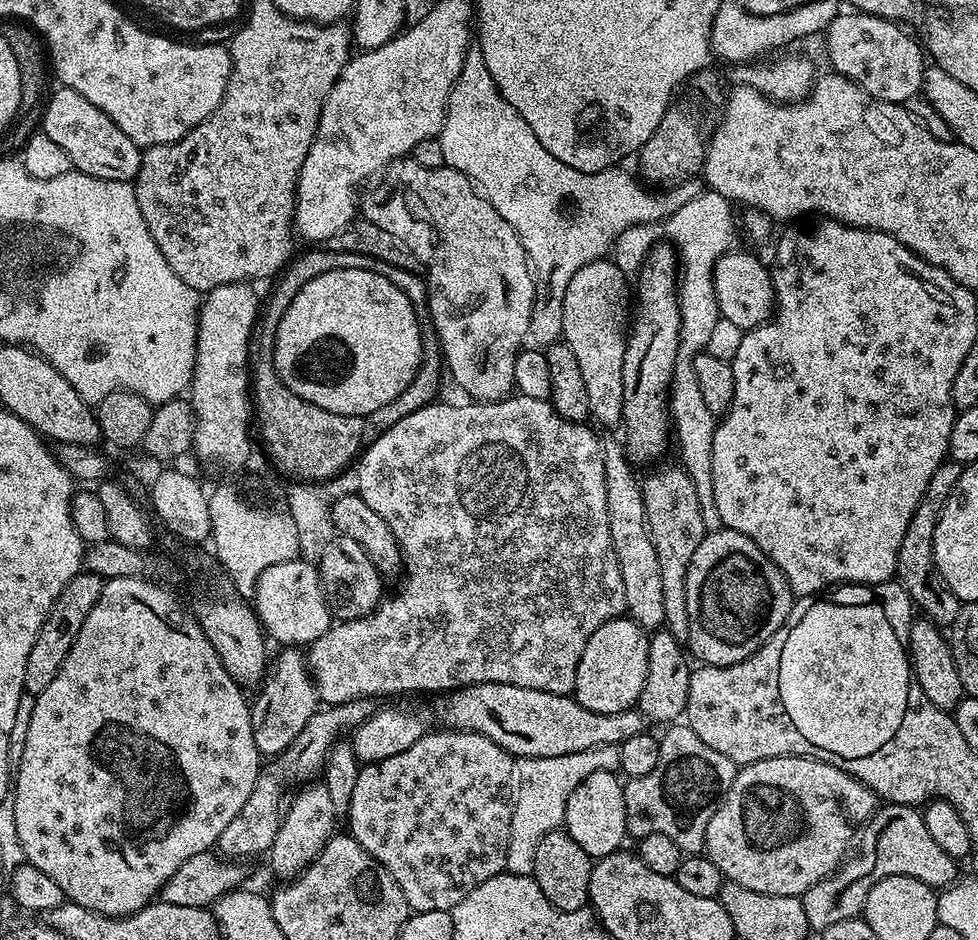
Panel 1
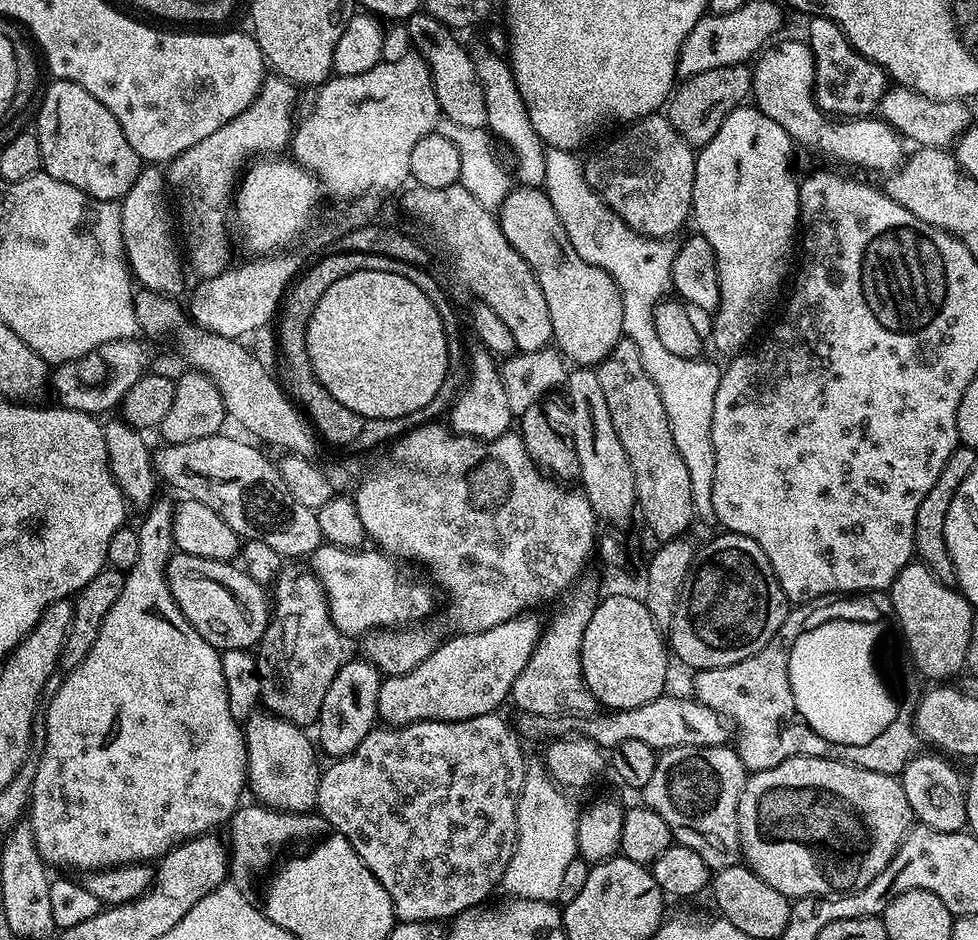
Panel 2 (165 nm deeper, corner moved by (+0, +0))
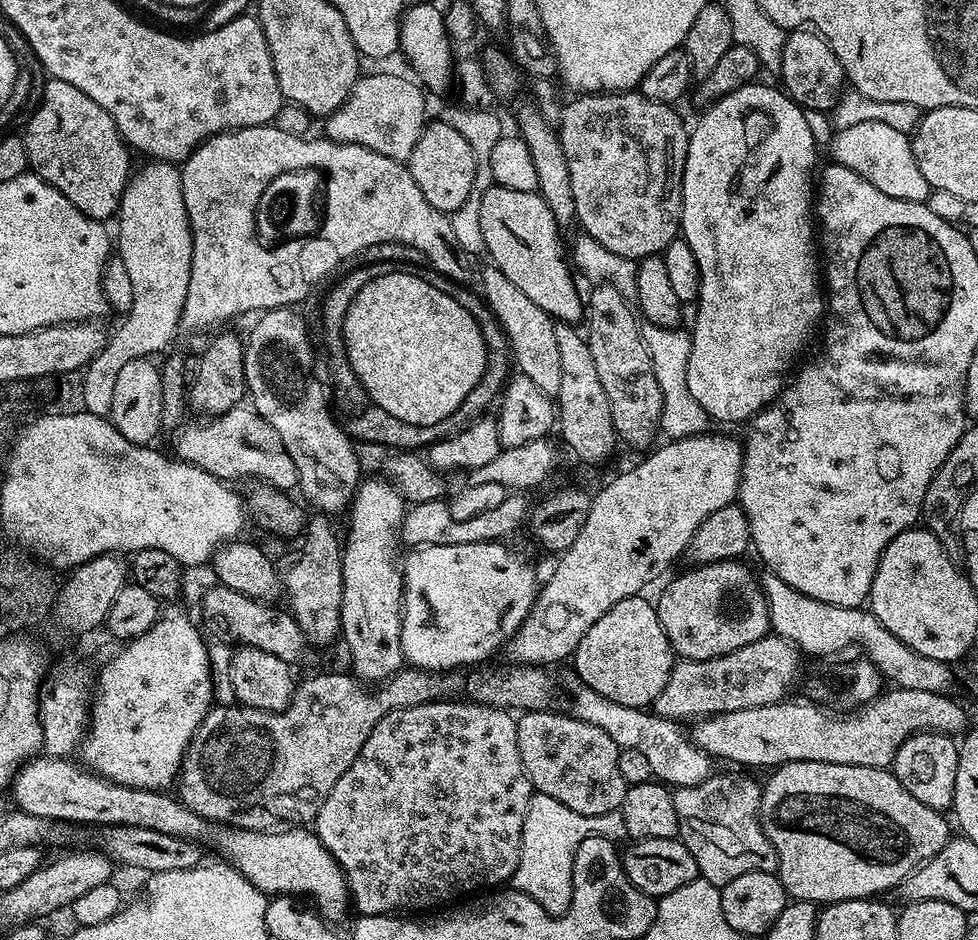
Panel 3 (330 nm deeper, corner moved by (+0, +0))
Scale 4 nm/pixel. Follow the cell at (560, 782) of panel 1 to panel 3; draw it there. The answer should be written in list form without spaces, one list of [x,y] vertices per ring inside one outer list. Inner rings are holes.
[[[536,792],[530,798],[530,806],[526,810],[526,822],[522,822],[522,850],[518,858],[516,873],[512,875],[511,887],[517,888],[522,894],[534,898],[542,910],[546,910],[550,915],[560,916],[570,906],[572,897],[572,871],[574,870],[574,854],[582,842],[591,836],[602,836],[612,834],[612,831],[623,829],[624,819],[619,814],[610,816],[587,816],[578,814],[578,810],[570,810],[570,806],[562,806],[555,798],[550,798],[550,794]]]

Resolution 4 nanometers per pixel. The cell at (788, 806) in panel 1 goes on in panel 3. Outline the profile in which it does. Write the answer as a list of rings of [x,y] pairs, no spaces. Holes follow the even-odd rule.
[[[790,762],[781,764],[769,776],[772,777],[766,782],[763,781],[760,793],[760,825],[778,854],[780,863],[778,875],[792,900],[809,900],[811,904],[827,906],[843,900],[867,900],[879,897],[881,895],[879,892],[888,892],[891,888],[893,891],[925,860],[934,858],[934,854],[938,854],[938,850],[942,850],[942,846],[946,846],[946,842],[950,839],[948,824],[944,821],[945,813],[930,810],[930,806],[922,806],[922,802],[918,802],[918,798],[914,798],[914,794],[910,794],[910,790],[906,790],[906,786],[902,786],[902,782],[898,782],[898,778],[888,768],[842,766],[830,762]]]

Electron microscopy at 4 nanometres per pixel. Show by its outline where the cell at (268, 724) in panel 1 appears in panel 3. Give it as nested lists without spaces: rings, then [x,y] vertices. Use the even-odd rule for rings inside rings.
[[[312,514],[307,517],[306,523],[303,526],[302,532],[304,545],[300,548],[300,557],[293,562],[288,568],[288,573],[285,571],[282,576],[282,588],[286,593],[286,600],[290,605],[290,611],[304,637],[313,645],[328,644],[332,639],[337,639],[340,636],[340,607],[342,606],[342,590],[344,583],[342,582],[342,540],[332,529],[332,524],[327,515]]]

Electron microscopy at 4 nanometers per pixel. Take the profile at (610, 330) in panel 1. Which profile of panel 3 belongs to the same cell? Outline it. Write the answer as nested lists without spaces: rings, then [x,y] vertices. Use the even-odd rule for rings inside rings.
[[[497,184],[480,192],[479,239],[488,247],[491,263],[506,274],[530,302],[542,306],[553,321],[576,326],[579,320],[581,323],[585,319],[586,304],[582,292],[580,296],[576,289],[577,277],[566,251],[566,240],[564,244],[560,232],[562,225],[556,221],[539,191],[512,190]]]

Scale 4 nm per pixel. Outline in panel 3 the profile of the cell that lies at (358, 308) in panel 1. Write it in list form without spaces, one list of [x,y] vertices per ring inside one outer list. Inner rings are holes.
[[[385,278],[377,280],[377,285],[370,286],[363,292],[359,299],[350,303],[350,308],[346,312],[344,324],[345,350],[348,355],[350,366],[357,375],[358,380],[364,387],[366,397],[373,405],[380,405],[382,410],[389,414],[394,414],[395,418],[402,419],[403,422],[412,423],[414,426],[434,426],[447,418],[458,406],[462,406],[466,394],[478,386],[482,374],[488,368],[488,347],[484,341],[484,329],[479,322],[466,310],[464,304],[460,304],[450,294],[446,294],[440,289],[439,283],[430,282],[428,278]]]

